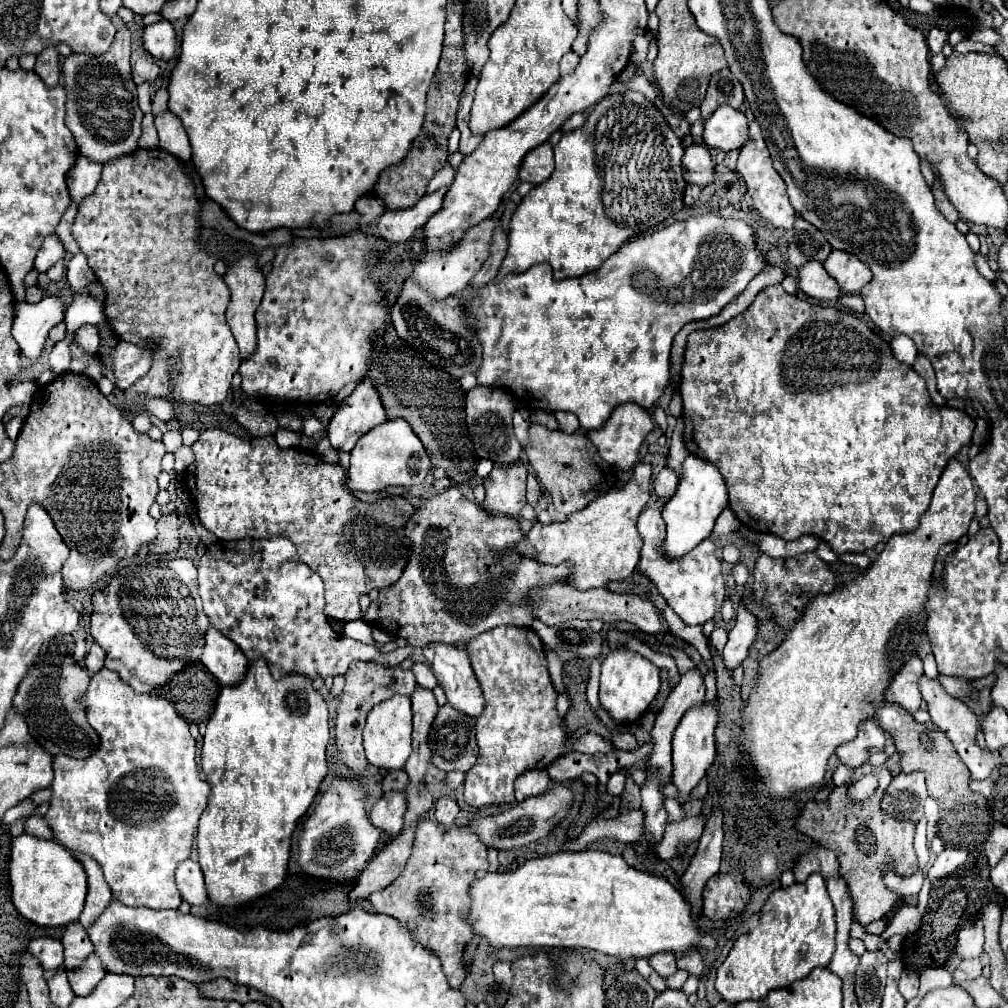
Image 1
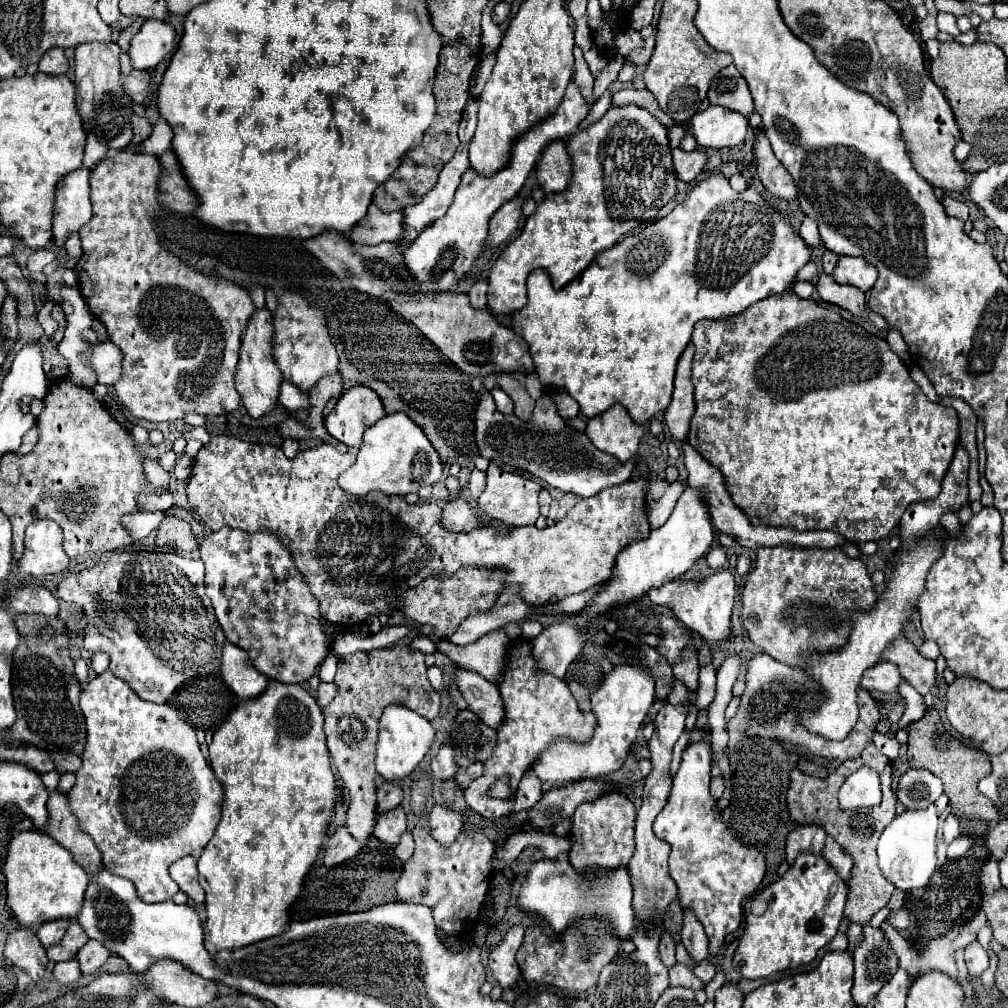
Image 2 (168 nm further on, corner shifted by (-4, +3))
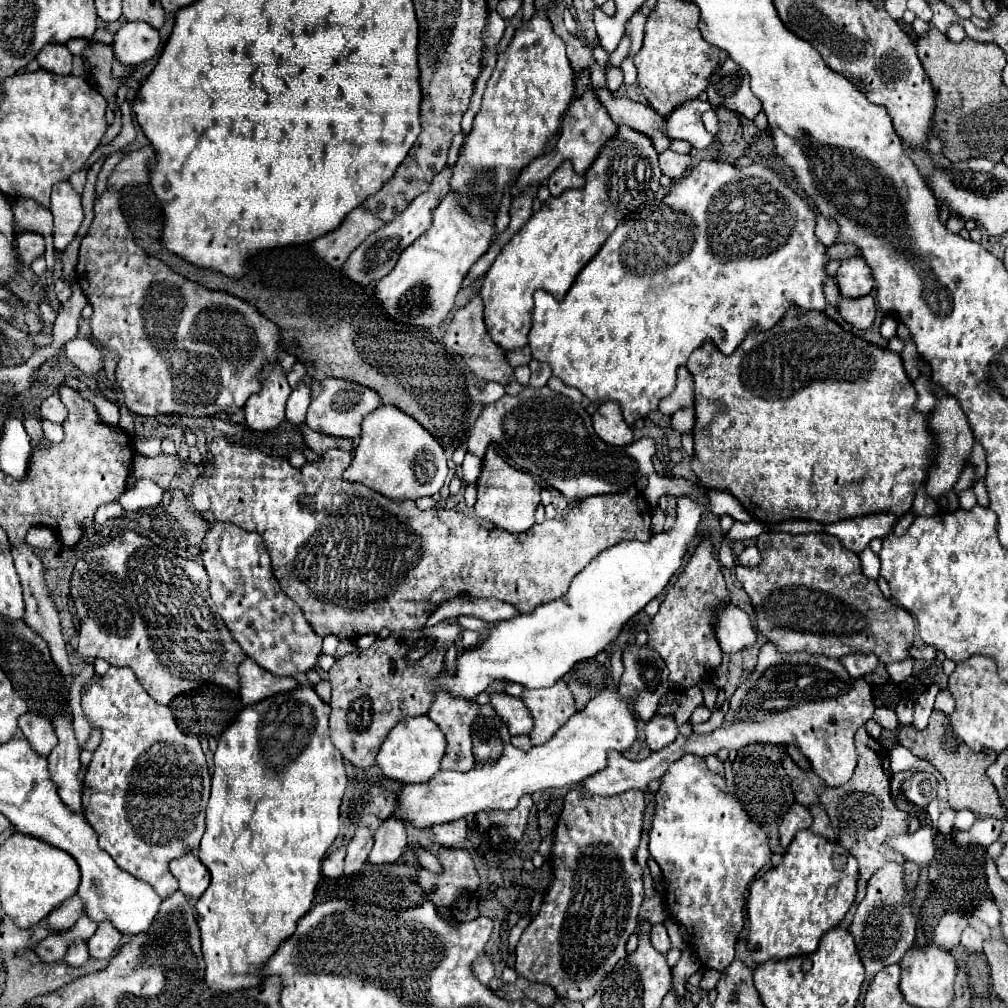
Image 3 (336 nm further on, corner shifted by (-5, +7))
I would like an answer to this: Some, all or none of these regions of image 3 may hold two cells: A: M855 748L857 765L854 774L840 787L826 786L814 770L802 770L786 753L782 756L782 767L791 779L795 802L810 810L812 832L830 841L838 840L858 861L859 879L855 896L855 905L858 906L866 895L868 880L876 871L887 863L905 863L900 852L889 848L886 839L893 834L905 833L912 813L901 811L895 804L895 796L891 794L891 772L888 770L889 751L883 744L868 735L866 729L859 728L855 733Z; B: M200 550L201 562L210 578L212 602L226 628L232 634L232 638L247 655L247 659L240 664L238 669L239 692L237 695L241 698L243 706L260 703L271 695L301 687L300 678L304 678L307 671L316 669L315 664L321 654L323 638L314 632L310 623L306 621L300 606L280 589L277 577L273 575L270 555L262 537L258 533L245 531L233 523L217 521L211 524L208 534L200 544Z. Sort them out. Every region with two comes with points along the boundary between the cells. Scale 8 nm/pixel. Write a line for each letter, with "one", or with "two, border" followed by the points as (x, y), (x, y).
A: two, border (809, 808), (813, 803), (818, 803), (822, 807), (837, 839)
B: two, border (247, 658), (251, 658), (261, 667), (278, 676), (291, 676), (299, 679)

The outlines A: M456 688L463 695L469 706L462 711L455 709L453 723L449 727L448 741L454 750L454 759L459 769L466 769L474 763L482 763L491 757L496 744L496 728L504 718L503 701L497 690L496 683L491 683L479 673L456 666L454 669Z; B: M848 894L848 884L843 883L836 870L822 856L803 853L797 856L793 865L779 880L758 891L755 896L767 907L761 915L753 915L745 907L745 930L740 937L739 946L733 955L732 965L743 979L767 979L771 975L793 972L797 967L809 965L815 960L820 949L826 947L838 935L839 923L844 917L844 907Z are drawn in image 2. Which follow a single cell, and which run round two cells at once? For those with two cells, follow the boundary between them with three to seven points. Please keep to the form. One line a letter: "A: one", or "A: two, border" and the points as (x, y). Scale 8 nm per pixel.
A: two, border (468, 709), (472, 710), (486, 724), (495, 729)
B: one

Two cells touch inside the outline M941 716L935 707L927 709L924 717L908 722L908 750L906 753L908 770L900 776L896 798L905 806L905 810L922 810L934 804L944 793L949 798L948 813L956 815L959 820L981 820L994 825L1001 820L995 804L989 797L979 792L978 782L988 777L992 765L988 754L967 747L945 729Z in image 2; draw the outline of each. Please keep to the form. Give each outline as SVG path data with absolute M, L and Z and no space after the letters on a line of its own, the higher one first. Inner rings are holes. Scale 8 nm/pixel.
M935 707L927 709L924 717L908 722L907 768L925 769L931 771L941 781L943 792L949 798L948 813L956 815L959 820L981 820L988 825L994 825L1001 820L995 804L989 797L979 792L978 782L982 777L988 777L992 765L988 754L967 747L959 739L945 729L941 716Z
M908 768L898 783L896 798L905 806L905 810L925 809L944 793L939 778L925 769Z

